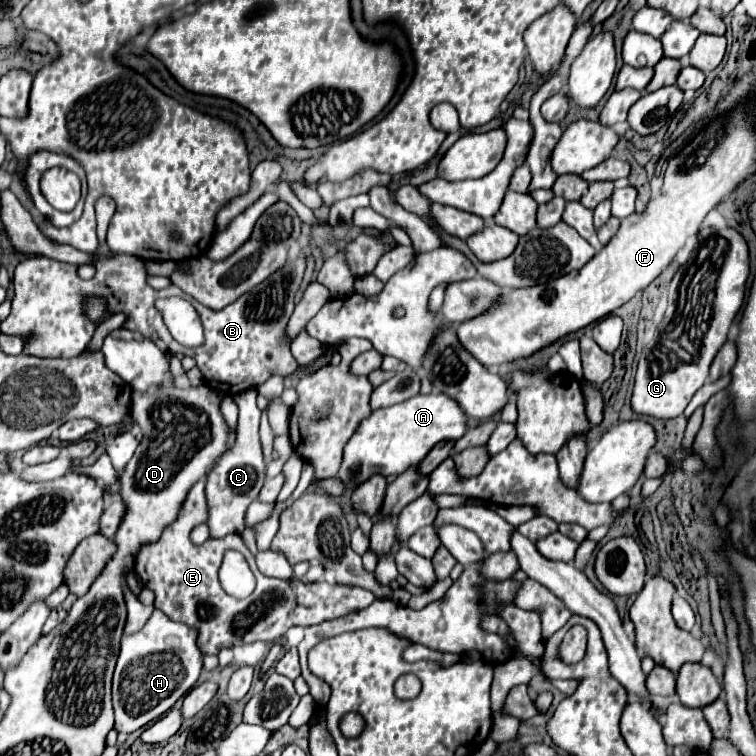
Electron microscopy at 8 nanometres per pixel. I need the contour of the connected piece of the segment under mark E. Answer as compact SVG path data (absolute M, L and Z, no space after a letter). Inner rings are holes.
M204 479L198 481L186 495L178 517L164 527L162 537L158 541L146 543L142 545L142 549L136 555L136 573L140 577L140 581L144 583L144 587L152 589L156 593L156 601L154 607L162 609L168 617L172 617L174 621L186 623L188 627L198 631L198 647L202 653L206 655L216 655L222 647L234 647L234 645L246 645L246 643L254 643L256 639L260 641L276 641L280 639L290 627L294 625L316 625L322 623L326 619L334 619L340 615L346 615L354 609L364 609L366 605L370 605L370 601L374 601L374 595L362 587L354 587L354 585L338 585L338 583L302 583L300 579L292 577L292 579L276 579L276 577L266 577L258 571L254 555L250 553L250 549L244 545L242 537L238 533L234 535L226 535L222 539L210 539L206 543L202 543L200 547L190 543L190 531L193 524L201 524L203 520L208 518L207 505L204 489ZM226 549L238 549L242 551L242 555L248 559L252 573L256 575L256 591L252 591L252 595L248 595L246 599L236 599L230 597L220 581L218 581L218 569L222 563L222 555Z

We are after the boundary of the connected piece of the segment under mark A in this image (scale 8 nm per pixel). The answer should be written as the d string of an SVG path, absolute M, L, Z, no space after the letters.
M442 393L416 395L404 403L372 411L372 415L356 427L354 435L344 447L344 457L338 471L338 479L344 485L344 495L350 497L354 489L372 475L400 475L406 471L406 467L420 463L438 441L456 441L462 437L466 431L464 423L466 415L462 409L458 409L458 403L450 401L450 397Z

